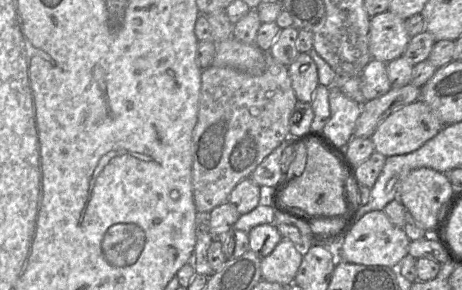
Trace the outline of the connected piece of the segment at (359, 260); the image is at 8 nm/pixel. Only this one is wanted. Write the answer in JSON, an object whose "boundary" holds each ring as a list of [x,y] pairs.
{"boundary":[[[383,210],[369,211],[358,218],[335,246],[338,260],[361,265],[380,265],[398,268],[399,263],[408,254],[410,239],[403,228],[395,226]]]}

